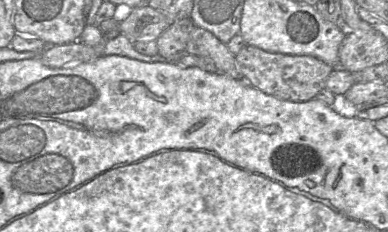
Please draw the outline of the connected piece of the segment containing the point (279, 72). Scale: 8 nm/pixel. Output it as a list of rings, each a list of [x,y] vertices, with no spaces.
[[[246,45],[235,55],[240,76],[252,87],[278,99],[303,102],[316,97],[325,88],[325,82],[335,68],[309,55],[272,53]]]

